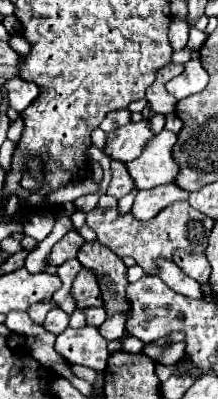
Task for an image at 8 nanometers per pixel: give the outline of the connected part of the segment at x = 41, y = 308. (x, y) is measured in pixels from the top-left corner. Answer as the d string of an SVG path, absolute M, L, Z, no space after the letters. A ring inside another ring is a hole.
M49 299L49 301L39 301L37 305L31 305L31 307L27 309L27 313L29 313L31 321L35 321L35 323L41 325L41 323L45 321L45 315L47 315L49 309L53 309L53 307L59 307L59 303L53 301L53 299Z

